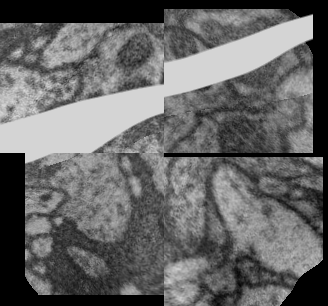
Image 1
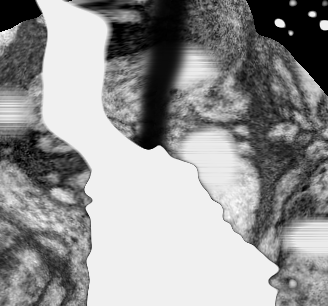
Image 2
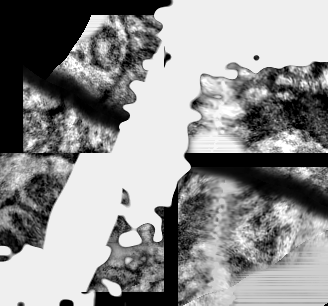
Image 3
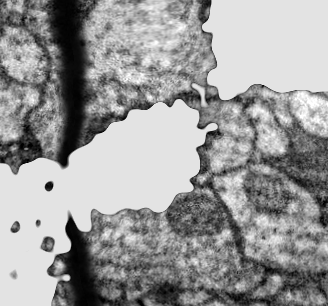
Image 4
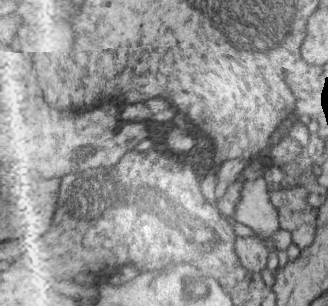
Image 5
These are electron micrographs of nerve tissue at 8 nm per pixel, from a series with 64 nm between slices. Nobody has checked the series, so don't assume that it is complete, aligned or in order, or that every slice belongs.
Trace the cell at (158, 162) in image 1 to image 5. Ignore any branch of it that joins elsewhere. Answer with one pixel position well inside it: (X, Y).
(59, 146)

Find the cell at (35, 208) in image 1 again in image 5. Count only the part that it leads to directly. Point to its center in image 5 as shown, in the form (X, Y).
(319, 48)

